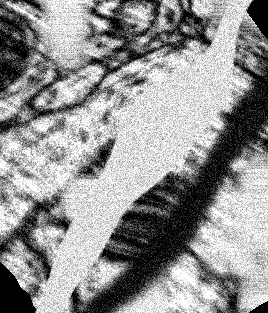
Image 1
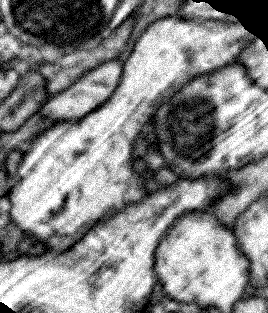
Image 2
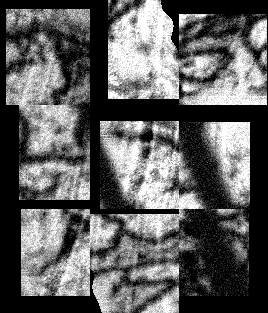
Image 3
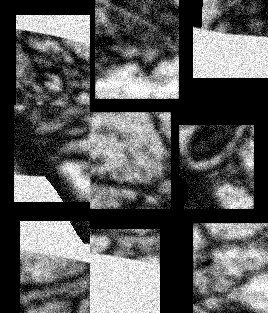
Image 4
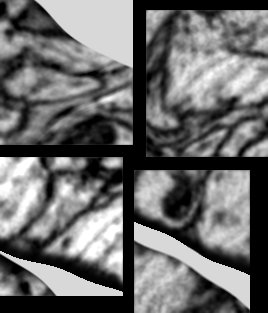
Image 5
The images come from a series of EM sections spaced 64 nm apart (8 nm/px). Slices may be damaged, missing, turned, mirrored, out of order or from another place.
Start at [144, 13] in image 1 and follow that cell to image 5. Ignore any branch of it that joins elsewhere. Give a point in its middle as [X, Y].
[203, 150]

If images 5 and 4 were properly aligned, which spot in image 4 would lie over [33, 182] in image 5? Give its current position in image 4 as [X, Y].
[162, 158]

